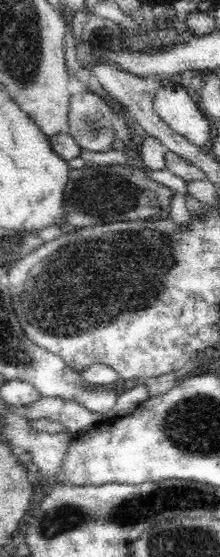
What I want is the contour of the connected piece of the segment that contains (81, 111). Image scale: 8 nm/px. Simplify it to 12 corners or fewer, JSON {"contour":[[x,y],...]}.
{"contour":[[85,90],[72,95],[69,134],[83,150],[112,149],[112,107]]}

